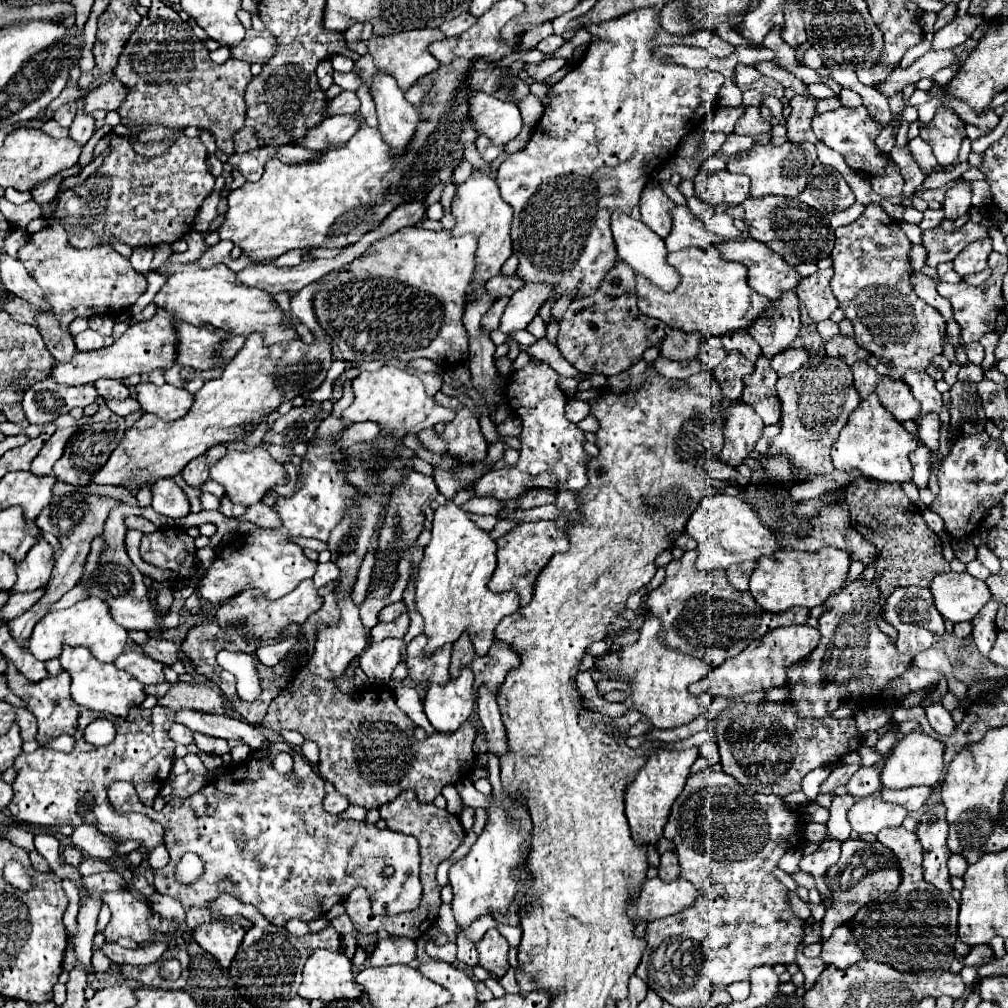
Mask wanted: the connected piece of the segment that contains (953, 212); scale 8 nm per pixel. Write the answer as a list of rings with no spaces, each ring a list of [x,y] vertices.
[[[968,182],[948,188],[946,200],[944,200],[944,208],[942,208],[946,212],[946,218],[948,220],[956,220],[962,214],[966,214],[970,210],[970,206],[972,206],[970,198],[972,198],[972,192],[970,192],[970,184]]]

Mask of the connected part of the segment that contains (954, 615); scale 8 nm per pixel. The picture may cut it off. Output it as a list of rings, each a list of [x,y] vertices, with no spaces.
[[[944,572],[932,580],[930,592],[940,616],[952,624],[972,620],[992,598],[988,586],[968,572]]]

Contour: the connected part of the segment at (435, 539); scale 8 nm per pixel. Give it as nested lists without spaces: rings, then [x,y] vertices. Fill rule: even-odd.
[[[452,500],[434,512],[432,538],[424,548],[420,572],[414,582],[416,612],[424,618],[424,634],[428,638],[424,654],[438,652],[444,644],[454,644],[464,632],[470,636],[474,652],[486,656],[494,642],[494,626],[518,610],[518,594],[494,594],[486,590],[490,574],[496,568],[496,544],[488,532],[480,530],[468,514]]]

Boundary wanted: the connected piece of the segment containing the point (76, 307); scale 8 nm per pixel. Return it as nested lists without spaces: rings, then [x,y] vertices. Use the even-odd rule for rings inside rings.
[[[58,222],[28,236],[28,242],[24,248],[20,248],[18,258],[42,288],[64,330],[68,330],[68,324],[78,316],[90,318],[96,314],[106,316],[128,310],[138,296],[146,292],[146,276],[138,274],[130,266],[128,258],[120,256],[110,246],[98,246],[92,250],[72,248],[68,244],[66,230]]]

